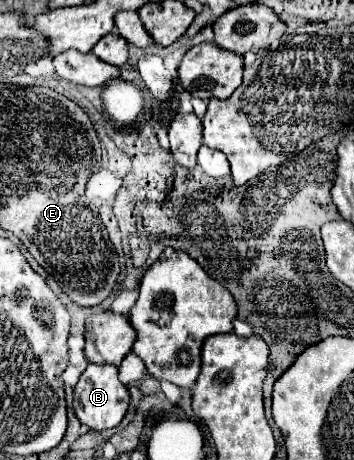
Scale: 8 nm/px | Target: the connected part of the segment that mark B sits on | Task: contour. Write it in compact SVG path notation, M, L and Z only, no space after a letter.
M88 364L78 384L74 386L74 414L84 426L96 432L118 426L128 410L128 400L130 400L128 388L118 380L118 368L112 366Z

